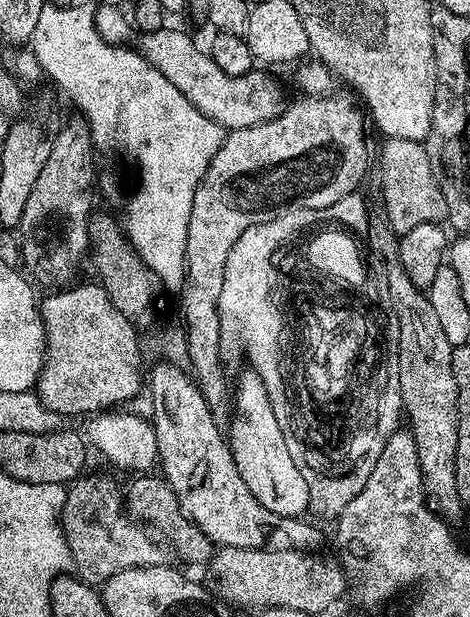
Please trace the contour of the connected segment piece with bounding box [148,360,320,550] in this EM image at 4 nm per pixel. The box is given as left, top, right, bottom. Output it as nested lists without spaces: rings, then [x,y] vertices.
[[[165,360],[158,362],[150,372],[148,393],[148,398],[152,402],[150,419],[160,454],[158,464],[161,469],[164,467],[163,479],[167,480],[168,485],[174,490],[180,508],[194,521],[198,530],[202,530],[202,534],[206,534],[206,538],[210,538],[213,545],[220,548],[262,548],[269,543],[268,536],[277,532],[284,539],[281,541],[285,545],[301,550],[315,549],[315,544],[320,540],[320,532],[314,525],[307,524],[307,519],[274,514],[266,510],[266,506],[262,506],[262,502],[258,502],[254,494],[250,494],[246,482],[242,482],[242,474],[238,474],[232,449],[228,447],[221,427],[214,422],[213,414],[206,406],[206,400],[202,398],[195,379],[181,365]]]

